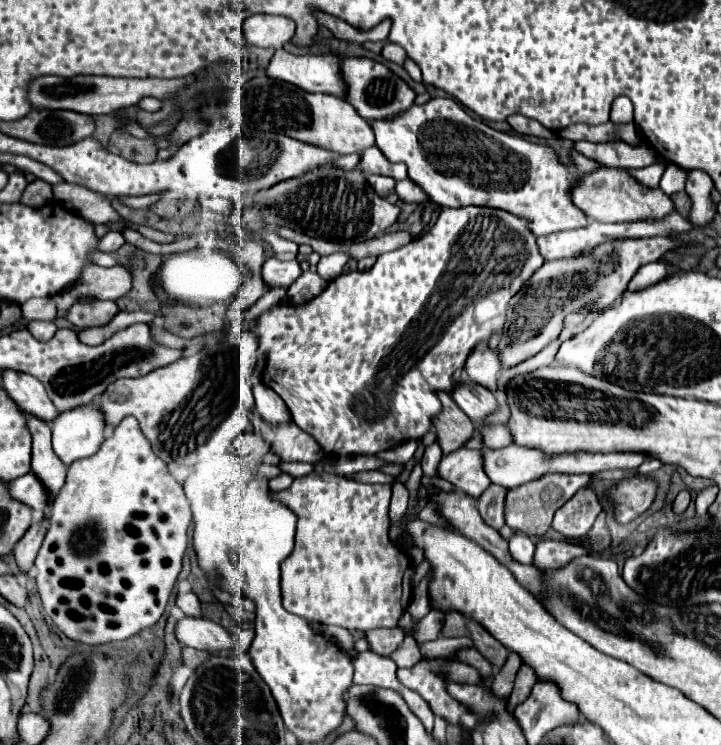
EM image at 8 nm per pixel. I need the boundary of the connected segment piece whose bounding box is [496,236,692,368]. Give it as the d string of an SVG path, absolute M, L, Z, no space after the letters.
M664 236L656 238L620 238L598 244L592 250L586 250L578 256L544 262L534 276L530 276L528 284L512 296L506 312L506 326L496 348L502 368L514 368L520 362L536 356L542 348L546 348L552 340L556 340L564 328L564 318L574 312L594 314L608 308L612 302L620 298L626 290L628 282L636 274L642 264L654 262L662 258L666 252L676 250L680 246L690 246L692 242L676 242Z

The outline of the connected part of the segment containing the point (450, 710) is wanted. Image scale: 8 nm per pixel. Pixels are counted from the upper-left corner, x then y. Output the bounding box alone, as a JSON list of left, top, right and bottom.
[396,658,468,724]

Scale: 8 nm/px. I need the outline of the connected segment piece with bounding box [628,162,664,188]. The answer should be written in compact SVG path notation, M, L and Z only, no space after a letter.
M656 162L656 164L650 164L646 168L630 168L628 170L640 184L646 184L650 188L656 188L658 182L660 182L660 176L664 172L664 162Z

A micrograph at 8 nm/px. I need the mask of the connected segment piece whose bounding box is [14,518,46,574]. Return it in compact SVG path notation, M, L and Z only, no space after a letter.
M40 518L28 528L28 532L22 536L22 540L14 546L14 560L22 574L28 574L32 570L40 544L44 540L44 532L46 532L46 520Z

